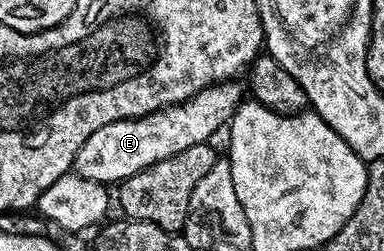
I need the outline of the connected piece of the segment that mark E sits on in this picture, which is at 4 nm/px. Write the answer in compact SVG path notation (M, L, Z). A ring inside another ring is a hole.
M229 81L227 83L215 83L213 87L207 87L198 92L194 97L190 97L181 103L175 103L169 107L160 107L154 113L143 115L137 119L123 119L114 121L110 125L102 125L102 129L97 129L86 137L86 145L78 149L78 157L74 164L74 171L83 178L90 181L103 183L105 185L119 185L125 181L131 181L142 169L152 167L164 159L175 159L183 155L186 149L194 145L202 145L209 142L216 130L227 128L232 121L232 112L240 106L242 96L240 96L239 82Z

